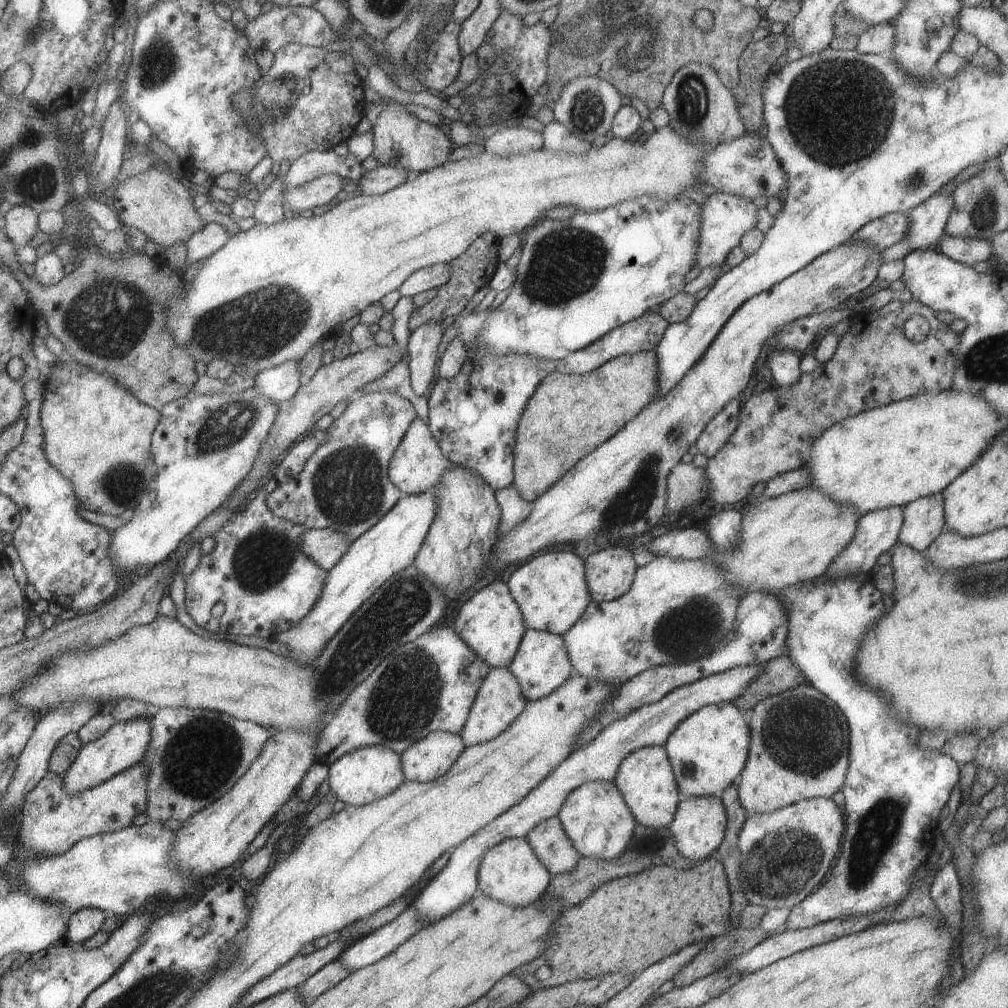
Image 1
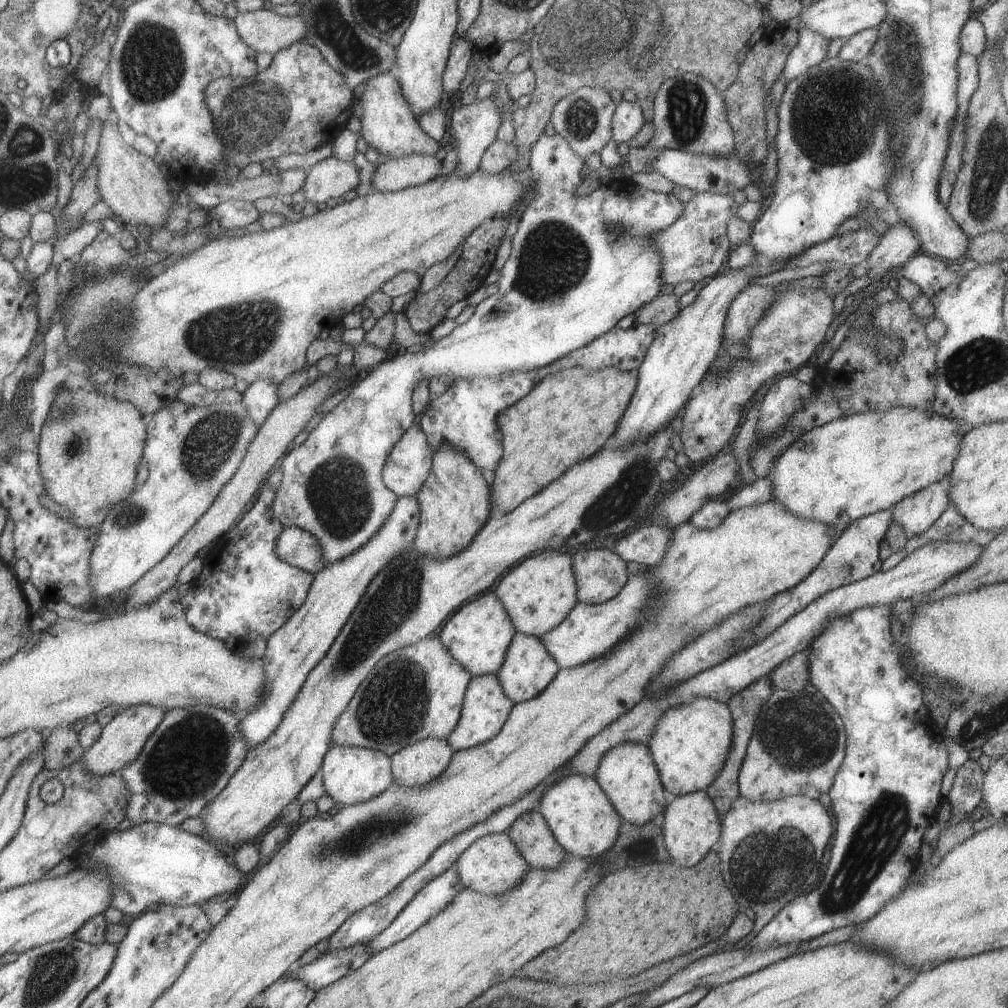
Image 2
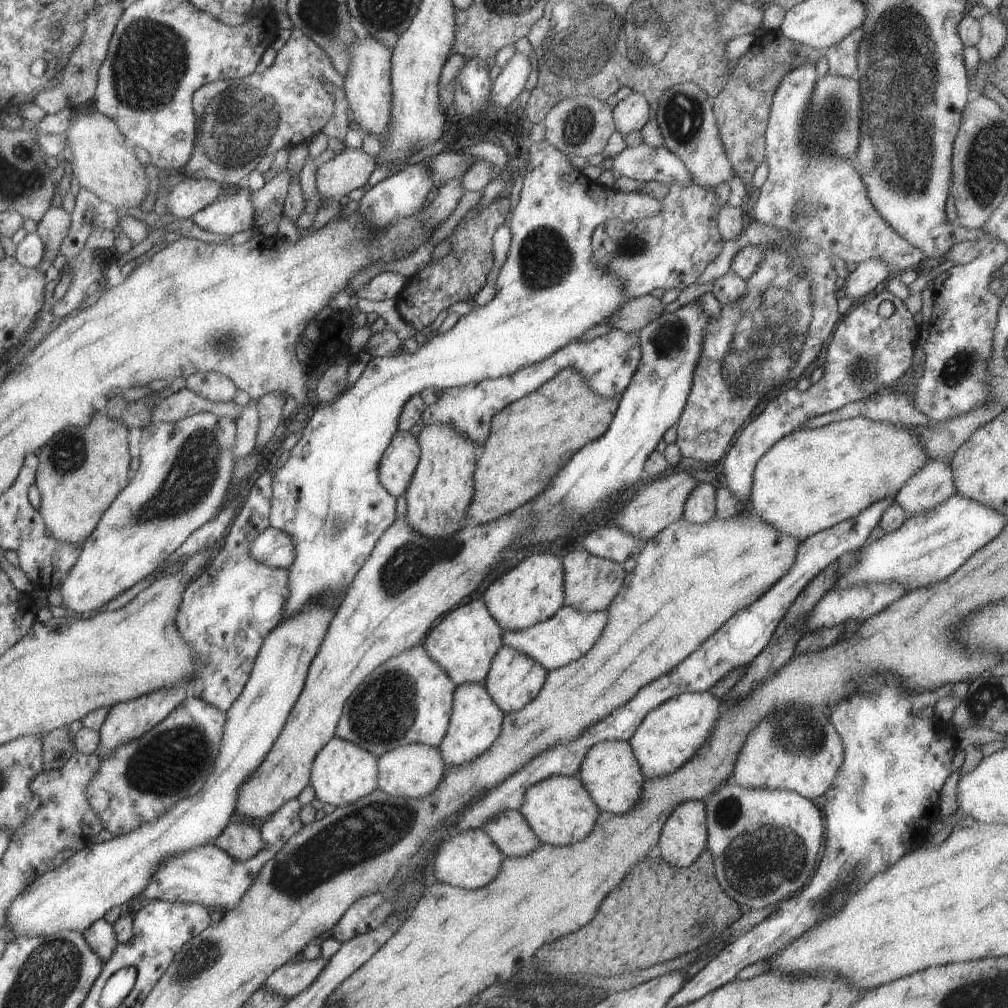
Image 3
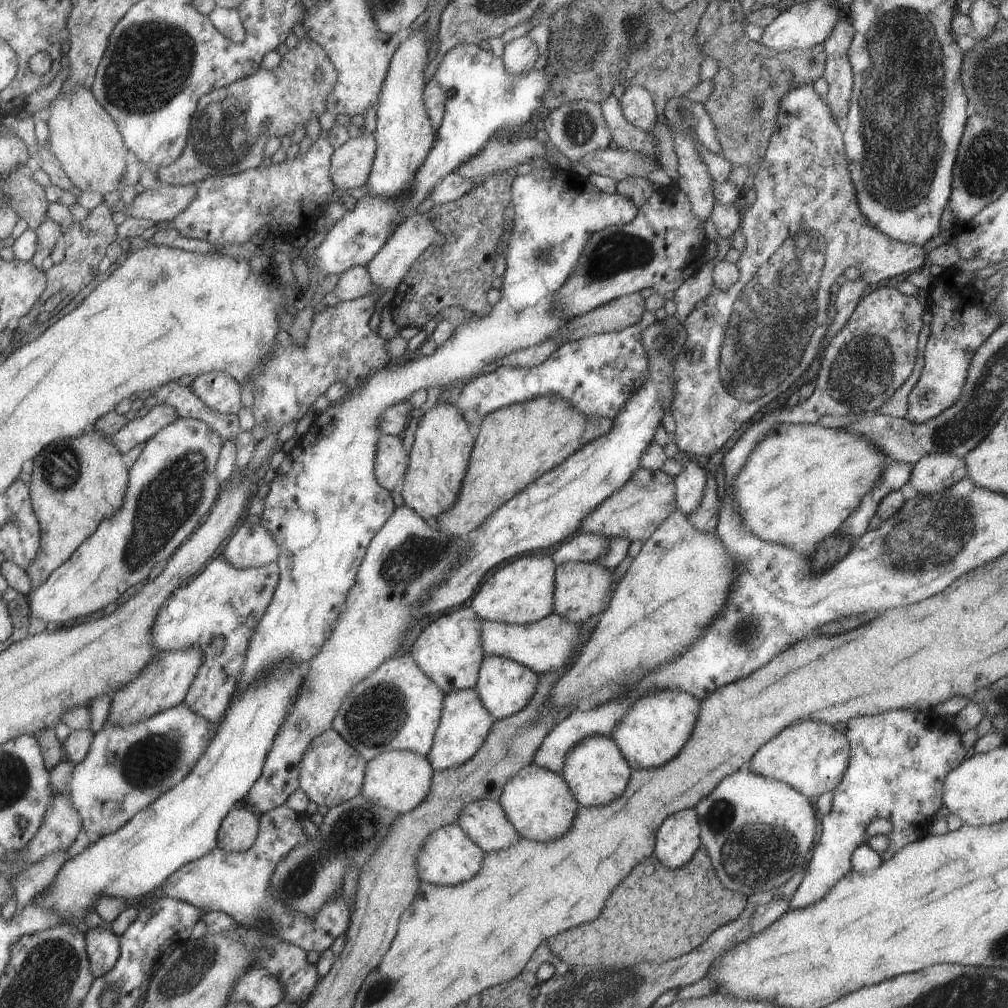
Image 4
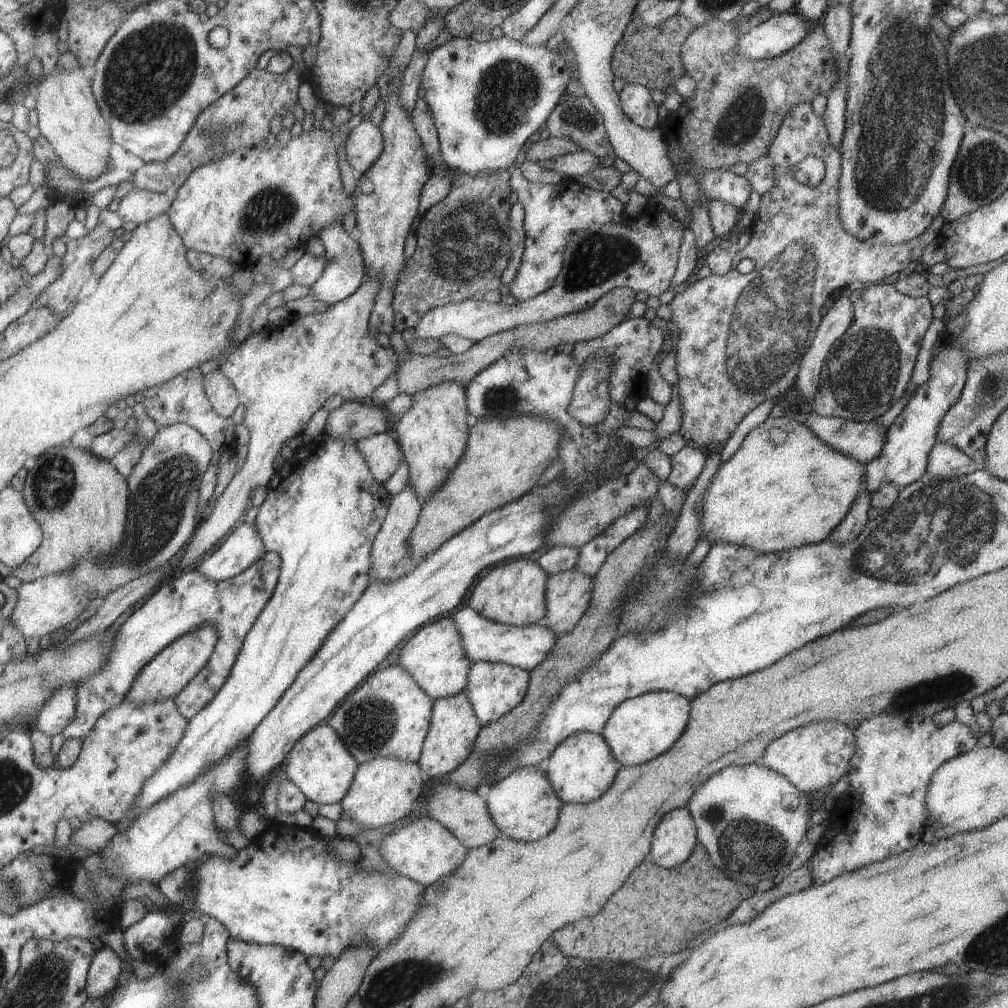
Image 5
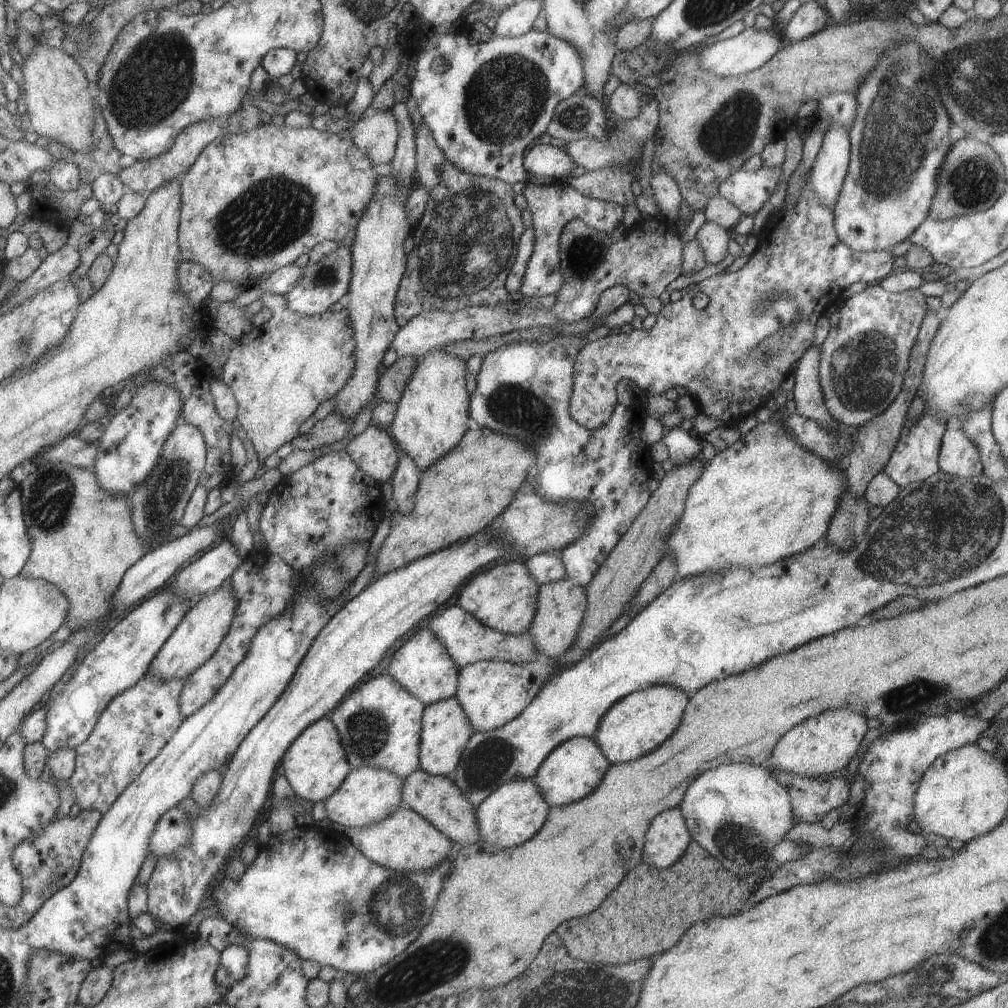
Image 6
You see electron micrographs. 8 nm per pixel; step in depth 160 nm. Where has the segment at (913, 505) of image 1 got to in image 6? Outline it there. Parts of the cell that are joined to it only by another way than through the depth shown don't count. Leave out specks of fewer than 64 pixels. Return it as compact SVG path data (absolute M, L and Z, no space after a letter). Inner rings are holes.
M958 425L947 428L942 435L937 466L941 472L960 478L982 474L977 446L963 434Z

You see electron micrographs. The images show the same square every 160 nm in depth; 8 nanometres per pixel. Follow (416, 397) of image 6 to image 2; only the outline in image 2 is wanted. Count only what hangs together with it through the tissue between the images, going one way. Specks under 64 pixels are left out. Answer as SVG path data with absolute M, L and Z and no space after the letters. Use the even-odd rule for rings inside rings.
M449 445L434 450L429 474L414 497L419 503L420 517L411 548L434 561L464 551L487 522L492 508L490 488L479 469L463 452Z

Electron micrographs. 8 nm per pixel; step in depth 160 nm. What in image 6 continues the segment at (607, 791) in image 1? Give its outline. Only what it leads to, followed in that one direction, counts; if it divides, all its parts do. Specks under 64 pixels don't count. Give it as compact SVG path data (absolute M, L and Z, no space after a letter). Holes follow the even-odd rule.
M532 778L511 780L499 786L497 790L493 790L492 794L476 806L475 822L477 822L479 842L499 846L499 848L519 846L543 826L548 808L547 802L541 798L537 786L533 784Z

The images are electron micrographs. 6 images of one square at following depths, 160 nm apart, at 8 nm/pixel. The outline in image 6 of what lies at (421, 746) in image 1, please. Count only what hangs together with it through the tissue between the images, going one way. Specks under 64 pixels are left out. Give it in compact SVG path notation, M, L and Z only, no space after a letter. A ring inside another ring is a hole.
M371 766L352 769L345 776L345 780L337 786L337 790L322 800L326 812L325 818L337 825L339 830L345 827L369 826L371 822L379 822L401 807L401 784L403 779L389 770Z

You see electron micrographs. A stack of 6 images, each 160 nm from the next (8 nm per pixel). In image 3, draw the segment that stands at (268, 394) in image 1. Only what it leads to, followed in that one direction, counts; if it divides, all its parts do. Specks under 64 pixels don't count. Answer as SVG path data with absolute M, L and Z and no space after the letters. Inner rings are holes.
M249 399L248 403L238 412L234 421L237 427L233 449L235 462L238 458L249 454L249 451L256 446L256 434L260 421L257 400Z

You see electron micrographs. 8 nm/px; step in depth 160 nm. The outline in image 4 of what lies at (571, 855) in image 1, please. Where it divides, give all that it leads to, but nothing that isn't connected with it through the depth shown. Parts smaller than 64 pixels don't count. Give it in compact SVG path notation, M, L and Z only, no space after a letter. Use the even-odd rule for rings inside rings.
M475 800L465 804L454 824L459 826L483 853L507 848L520 838L505 818L497 801Z

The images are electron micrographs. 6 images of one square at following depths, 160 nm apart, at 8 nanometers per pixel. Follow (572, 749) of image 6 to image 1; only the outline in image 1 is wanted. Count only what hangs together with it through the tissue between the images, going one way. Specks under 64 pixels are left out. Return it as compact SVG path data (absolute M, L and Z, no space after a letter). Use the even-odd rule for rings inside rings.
M663 746L639 748L619 762L613 784L629 808L636 824L650 828L666 828L673 820L673 812L680 802L680 795L674 783L673 770L667 760Z

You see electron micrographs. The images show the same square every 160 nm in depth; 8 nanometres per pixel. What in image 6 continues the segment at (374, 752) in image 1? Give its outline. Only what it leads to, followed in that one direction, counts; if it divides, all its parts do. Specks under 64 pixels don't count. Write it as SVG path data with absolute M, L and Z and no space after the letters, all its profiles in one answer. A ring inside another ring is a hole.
M327 716L309 724L289 744L281 758L283 776L296 796L308 802L319 802L337 790L337 786L345 780L352 770L345 760L345 752L339 741L339 734Z

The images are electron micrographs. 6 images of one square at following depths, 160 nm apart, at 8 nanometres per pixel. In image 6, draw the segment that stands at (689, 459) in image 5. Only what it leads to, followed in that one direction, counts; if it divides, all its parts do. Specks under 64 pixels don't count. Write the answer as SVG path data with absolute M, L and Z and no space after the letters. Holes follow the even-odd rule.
M679 426L669 428L668 432L661 438L663 444L669 451L669 460L674 466L683 464L689 458L701 455L701 438L697 437L691 431L685 431Z

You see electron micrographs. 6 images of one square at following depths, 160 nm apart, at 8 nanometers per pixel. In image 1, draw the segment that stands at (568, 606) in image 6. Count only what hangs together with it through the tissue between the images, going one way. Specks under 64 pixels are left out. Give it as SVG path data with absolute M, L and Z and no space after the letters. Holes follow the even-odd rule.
M623 546L605 548L583 560L585 584L595 603L619 598L629 590L636 566L632 552Z

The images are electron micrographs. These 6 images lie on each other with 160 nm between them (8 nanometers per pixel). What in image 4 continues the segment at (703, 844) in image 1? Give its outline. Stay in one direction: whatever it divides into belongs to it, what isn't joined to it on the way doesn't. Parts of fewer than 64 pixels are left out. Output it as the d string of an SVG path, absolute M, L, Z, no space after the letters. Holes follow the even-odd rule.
M694 808L665 818L655 836L653 856L663 867L677 869L693 857L700 846L699 824Z

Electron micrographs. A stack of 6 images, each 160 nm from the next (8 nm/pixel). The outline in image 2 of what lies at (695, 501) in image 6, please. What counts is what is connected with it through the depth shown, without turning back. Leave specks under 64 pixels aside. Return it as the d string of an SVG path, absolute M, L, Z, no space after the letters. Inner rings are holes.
M894 406L889 410L833 419L801 433L773 460L772 474L768 475L772 493L790 513L833 525L837 531L842 531L854 520L889 509L902 498L938 483L945 474L950 474L965 432L959 423L935 412L932 406L929 409Z

